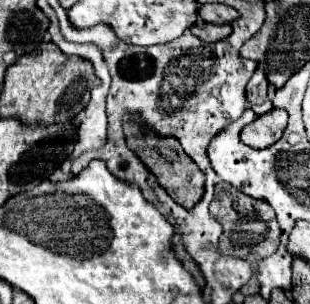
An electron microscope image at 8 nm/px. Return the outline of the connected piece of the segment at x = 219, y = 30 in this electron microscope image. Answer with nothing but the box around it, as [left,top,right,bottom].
[189,21,231,41]

